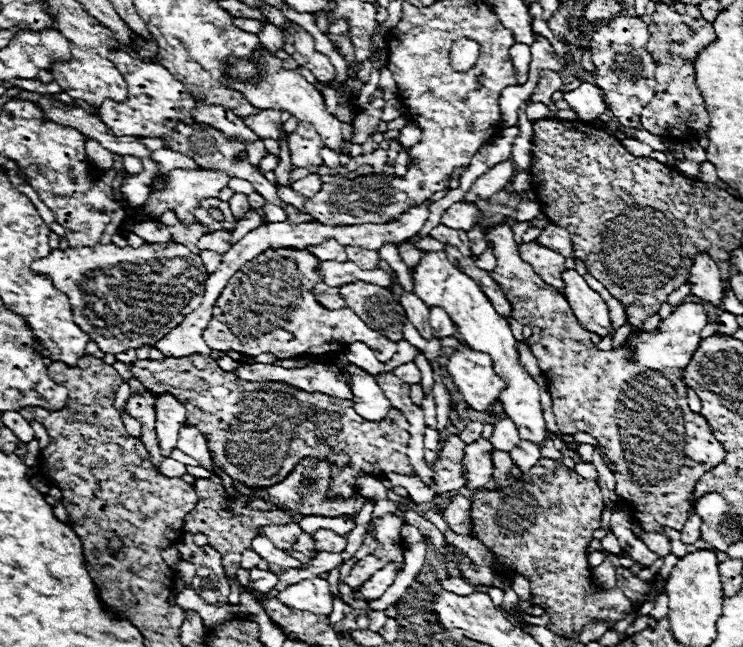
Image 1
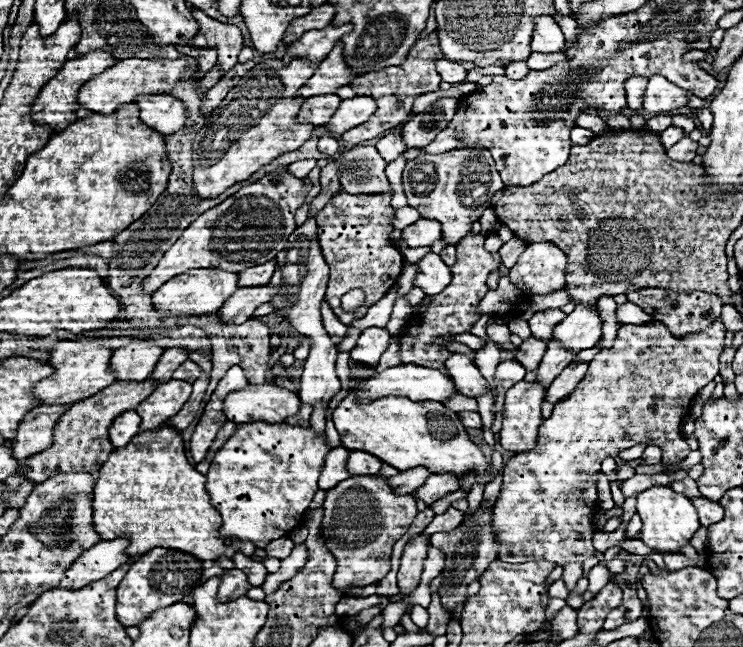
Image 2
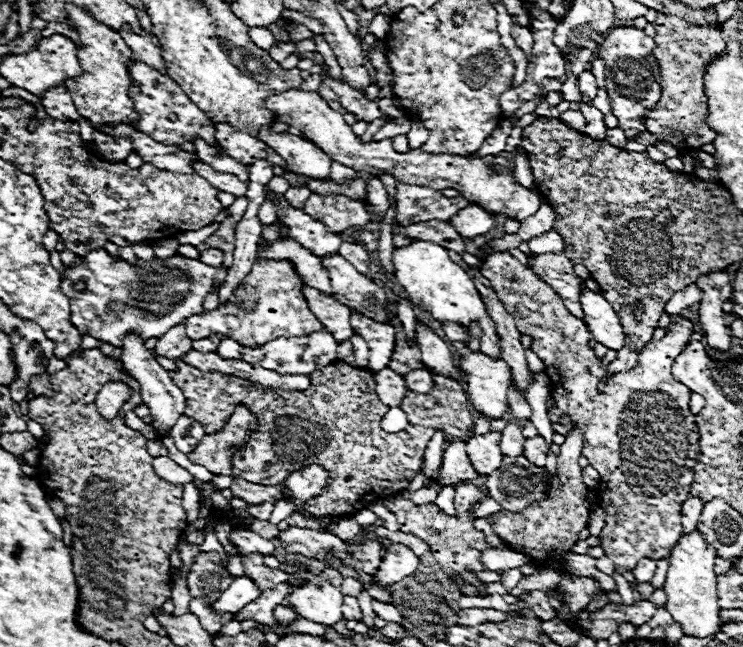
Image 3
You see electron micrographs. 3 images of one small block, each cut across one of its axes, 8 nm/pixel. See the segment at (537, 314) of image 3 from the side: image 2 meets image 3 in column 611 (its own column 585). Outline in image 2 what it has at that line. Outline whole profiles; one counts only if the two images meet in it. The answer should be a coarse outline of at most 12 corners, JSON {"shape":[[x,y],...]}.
{"shape":[[622,324],[502,472],[498,558],[594,556],[606,456],[664,464],[726,328]]}

